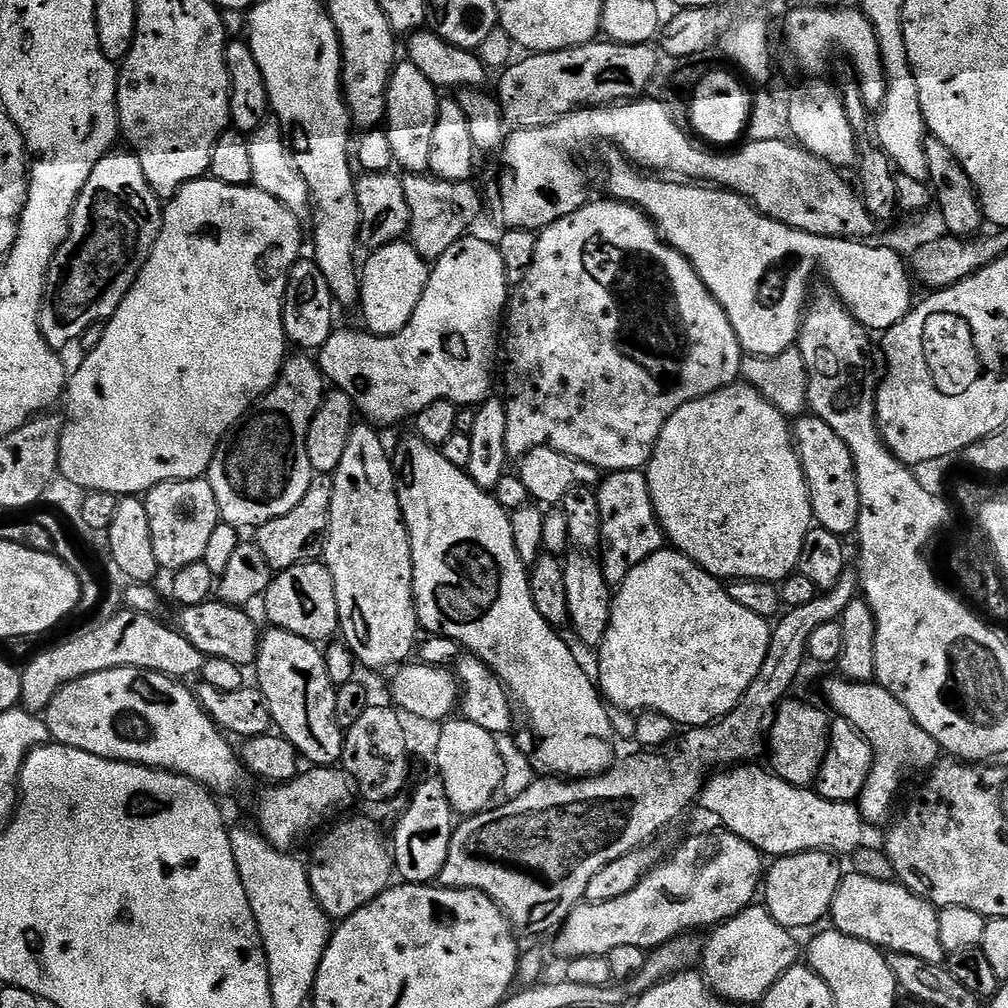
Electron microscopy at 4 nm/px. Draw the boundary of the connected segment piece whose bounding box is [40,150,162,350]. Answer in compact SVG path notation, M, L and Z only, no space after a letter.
M113 150L102 157L98 166L94 166L90 178L86 178L86 186L82 186L82 194L68 220L68 233L56 248L48 267L40 303L40 329L44 341L51 348L64 350L67 344L75 345L80 335L90 330L90 326L111 320L122 298L126 298L132 289L132 283L136 281L160 232L162 201L146 182L146 174L142 174L142 162L138 162L135 152L123 151Z

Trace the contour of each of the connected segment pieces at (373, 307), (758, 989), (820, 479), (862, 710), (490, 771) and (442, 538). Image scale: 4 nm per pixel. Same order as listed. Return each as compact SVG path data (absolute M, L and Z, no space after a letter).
M396 240L381 248L371 249L367 253L368 261L363 261L360 274L359 311L364 311L363 327L374 336L393 336L398 334L414 318L418 302L428 285L430 275L429 261L424 260L414 250L410 242Z
M749 906L744 909L733 920L725 920L711 933L712 936L702 948L702 975L708 981L709 988L720 997L721 1000L730 1000L733 1005L756 1004L763 1001L764 996L786 974L786 970L797 963L796 940L789 929L778 926L774 918L768 913L768 909L763 906Z
M804 414L794 424L794 447L802 462L804 481L808 484L813 521L819 527L830 530L830 534L841 538L851 537L856 531L860 503L858 502L856 482L856 463L846 446L846 442L842 442L842 438L838 438L838 434L834 434L834 430L830 430L830 426L826 426L826 422L822 422L822 418Z
M835 679L828 680L824 684L824 696L829 704L827 707L833 713L836 711L835 715L839 719L850 722L850 726L858 729L872 748L872 769L858 801L860 815L869 825L880 823L883 825L893 815L892 803L895 802L900 787L915 772L924 774L935 768L942 753L934 738L930 738L930 734L926 734L926 730L922 730L918 722L914 722L906 706L902 706L898 698L894 698L879 684Z
M463 718L449 719L441 723L439 728L435 771L444 783L444 796L448 800L448 807L464 818L475 816L477 812L485 811L497 799L496 792L498 796L504 783L504 763L496 745L496 736Z
M409 434L396 452L391 453L392 469L396 471L396 493L400 509L404 515L404 525L410 538L410 554L412 555L412 593L416 599L416 618L421 629L425 628L425 633L439 634L445 640L454 640L465 653L477 656L481 662L492 669L492 673L504 684L505 689L514 697L515 703L524 707L524 712L528 715L528 724L532 727L532 732L536 735L536 749L531 749L530 759L532 771L540 778L583 778L586 776L597 776L600 772L607 772L617 759L616 748L612 745L612 720L608 717L609 709L602 699L602 693L590 677L584 673L582 665L576 661L574 653L568 649L568 644L559 636L557 629L538 614L538 606L530 598L530 586L528 585L529 569L518 558L518 548L514 546L514 530L510 530L512 521L509 509L503 508L496 501L495 495L491 491L480 488L468 477L465 469L454 466L446 462L443 451L439 447L427 444L415 434Z

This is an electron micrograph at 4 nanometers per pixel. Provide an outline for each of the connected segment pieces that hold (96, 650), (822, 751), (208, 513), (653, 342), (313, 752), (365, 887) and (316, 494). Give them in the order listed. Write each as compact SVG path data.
M120 610L108 619L101 619L97 628L88 628L85 632L38 653L28 665L23 665L20 673L20 704L24 711L43 713L62 686L111 668L141 668L173 678L195 677L204 668L205 656L179 630L175 627L167 628L158 620L160 619L146 613Z
M789 698L776 709L770 721L766 732L766 756L768 752L769 758L772 759L770 771L778 778L790 782L790 786L806 788L815 785L816 775L826 758L830 716L821 708Z
M206 478L171 480L154 486L143 497L146 518L150 518L150 542L154 542L154 558L165 573L171 574L203 560L214 526L222 521L214 490Z
M605 198L597 204L585 202L578 210L574 210L574 214L570 214L566 218L562 218L558 222L554 222L550 226L539 229L536 237L536 245L534 246L534 256L530 262L530 266L526 270L526 274L522 278L520 284L515 285L511 289L508 298L508 307L506 315L502 320L502 352L504 348L504 364L508 369L504 372L504 393L502 399L504 409L506 410L506 450L509 457L519 458L527 454L535 448L549 448L550 450L558 450L567 456L578 458L582 462L586 462L590 466L599 468L601 473L607 474L617 472L618 470L634 470L635 468L643 469L647 465L648 460L652 456L654 446L658 442L658 438L662 434L662 426L666 426L666 422L674 414L674 410L678 410L682 406L686 406L686 402L694 402L698 398L702 398L706 394L714 394L723 388L729 388L732 384L737 383L741 379L740 361L742 359L742 349L738 338L734 334L734 326L730 326L730 322L726 318L726 310L718 303L710 294L710 290L702 282L702 278L694 270L694 266L687 260L682 253L665 244L660 233L656 231L652 222L640 211L639 208L628 204L621 204L617 200Z
M273 627L267 631L260 638L254 671L275 731L290 741L309 765L339 765L344 759L345 729L334 714L336 688L327 673L325 653L313 641L298 638L298 634Z
M344 820L335 824L317 842L312 861L309 859L306 867L318 906L328 915L329 921L339 922L388 891L394 880L394 865L389 845L385 837L384 840L380 837L374 821Z
M328 474L313 475L310 490L306 490L302 502L298 502L298 506L294 506L294 510L290 510L290 514L282 514L282 518L274 518L255 529L254 543L262 552L262 558L272 567L273 573L286 570L290 566L311 564L323 557L324 539L328 536L331 497L332 476Z

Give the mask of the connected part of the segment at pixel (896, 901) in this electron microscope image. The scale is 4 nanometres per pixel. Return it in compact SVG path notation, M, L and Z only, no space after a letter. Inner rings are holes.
M849 871L834 894L830 921L835 931L881 950L912 954L931 964L944 964L946 954L938 939L936 914L937 909L899 882L874 882L874 878L862 878L862 874Z

